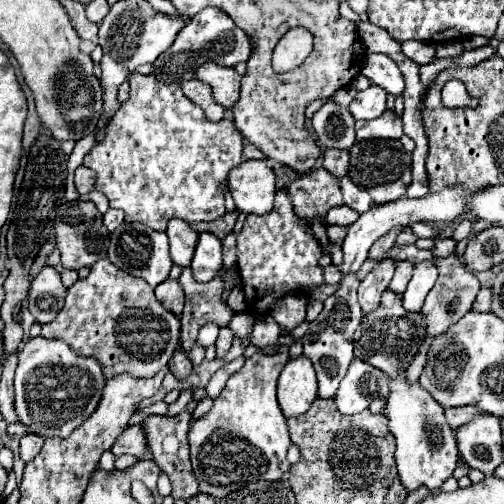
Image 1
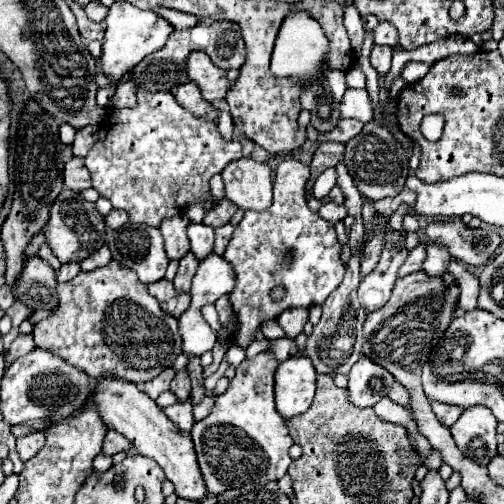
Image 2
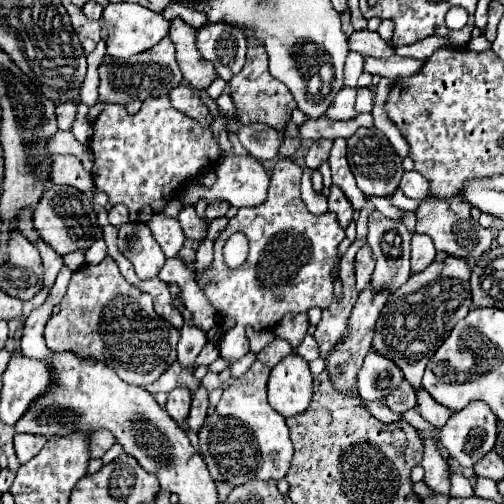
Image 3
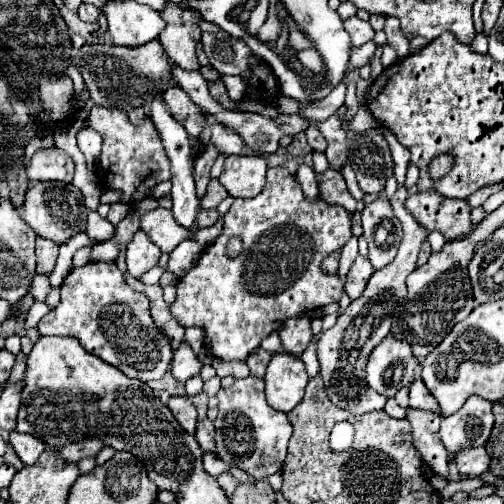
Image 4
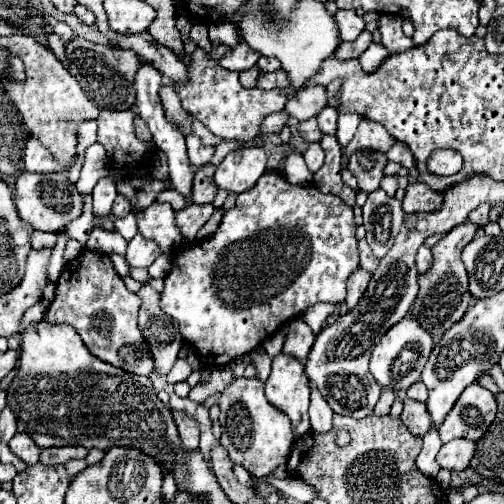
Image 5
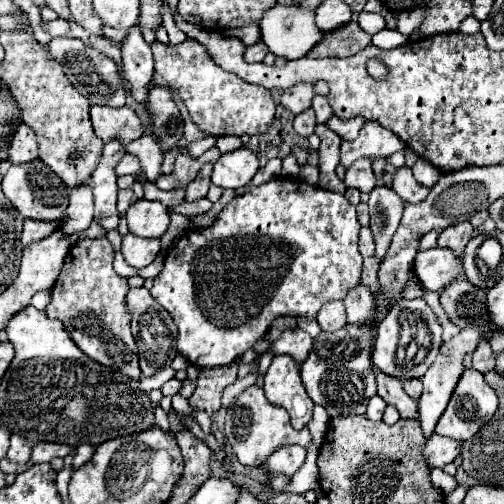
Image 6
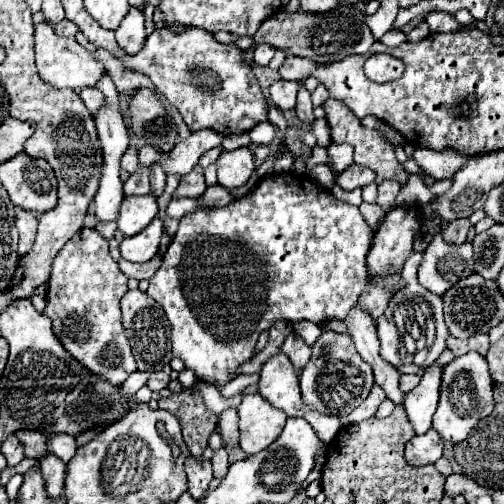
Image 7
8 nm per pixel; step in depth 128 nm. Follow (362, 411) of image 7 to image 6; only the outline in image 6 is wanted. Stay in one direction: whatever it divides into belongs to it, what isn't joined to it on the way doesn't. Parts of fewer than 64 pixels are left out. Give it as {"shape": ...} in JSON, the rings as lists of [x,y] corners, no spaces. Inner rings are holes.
{"shape":[[[376,394],[376,396],[372,396],[372,398],[368,400],[368,406],[366,406],[366,414],[364,414],[364,416],[370,418],[370,420],[380,420],[384,408],[386,408],[386,402]]]}

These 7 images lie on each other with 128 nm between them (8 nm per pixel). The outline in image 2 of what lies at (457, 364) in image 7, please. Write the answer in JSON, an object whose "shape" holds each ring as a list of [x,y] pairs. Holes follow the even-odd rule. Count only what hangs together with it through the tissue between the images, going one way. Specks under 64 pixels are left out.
{"shape":[[[486,406],[466,408],[450,432],[462,454],[476,464],[486,466],[496,456],[496,418]]]}

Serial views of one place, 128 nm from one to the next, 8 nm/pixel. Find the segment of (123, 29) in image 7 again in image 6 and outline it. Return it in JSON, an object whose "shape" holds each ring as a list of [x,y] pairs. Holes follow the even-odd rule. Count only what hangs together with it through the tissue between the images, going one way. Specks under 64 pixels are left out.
{"shape":[[[138,24],[128,30],[128,36],[120,42],[120,50],[122,50],[124,76],[130,82],[130,90],[134,98],[144,104],[154,74],[154,58],[150,44],[142,38]]]}

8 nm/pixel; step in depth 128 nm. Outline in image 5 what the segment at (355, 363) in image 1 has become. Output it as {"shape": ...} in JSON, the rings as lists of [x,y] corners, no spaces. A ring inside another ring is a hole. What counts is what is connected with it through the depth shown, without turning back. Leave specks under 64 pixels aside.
{"shape":[[[408,314],[408,316],[404,316],[404,320],[400,320],[398,324],[394,324],[394,326],[384,334],[384,338],[380,338],[380,342],[374,346],[372,356],[370,356],[370,372],[372,372],[372,376],[376,378],[376,382],[378,382],[380,386],[386,386],[386,388],[390,388],[390,390],[406,390],[408,386],[412,386],[414,382],[420,380],[420,372],[422,372],[422,368],[424,368],[424,364],[426,364],[426,360],[428,360],[428,356],[430,356],[430,352],[432,352],[432,348],[434,348],[434,338],[432,338],[432,334],[428,332],[428,328],[424,328],[418,320],[412,320],[412,314]],[[410,344],[418,344],[416,350],[420,352],[420,360],[418,360],[416,368],[410,370],[410,372],[404,374],[404,376],[402,376],[400,372],[392,372],[392,364],[394,364],[394,360],[398,358],[400,350],[406,348],[406,346],[410,346]]]}

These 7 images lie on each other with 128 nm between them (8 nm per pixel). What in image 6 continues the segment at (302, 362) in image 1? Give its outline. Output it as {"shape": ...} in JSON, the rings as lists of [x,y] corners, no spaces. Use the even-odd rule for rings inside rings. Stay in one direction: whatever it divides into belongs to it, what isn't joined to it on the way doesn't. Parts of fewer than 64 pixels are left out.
{"shape":[[[276,354],[264,376],[264,394],[270,404],[286,408],[292,426],[300,430],[312,420],[314,402],[308,398],[298,364],[288,354]]]}

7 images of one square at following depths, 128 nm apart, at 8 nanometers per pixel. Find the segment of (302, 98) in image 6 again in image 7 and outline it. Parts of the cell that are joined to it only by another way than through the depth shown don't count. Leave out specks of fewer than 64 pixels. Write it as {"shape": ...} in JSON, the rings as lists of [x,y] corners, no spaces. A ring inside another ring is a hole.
{"shape":[[[276,80],[270,86],[270,100],[274,102],[276,108],[280,110],[290,110],[296,104],[296,92],[298,92],[298,82],[288,82],[288,80]]]}

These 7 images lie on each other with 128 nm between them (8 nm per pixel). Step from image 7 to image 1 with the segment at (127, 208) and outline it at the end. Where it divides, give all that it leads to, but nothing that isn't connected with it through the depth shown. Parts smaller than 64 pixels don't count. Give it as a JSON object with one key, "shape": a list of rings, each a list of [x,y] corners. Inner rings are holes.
{"shape":[[[172,218],[168,222],[166,228],[168,240],[170,240],[170,256],[174,260],[174,264],[178,266],[190,266],[196,242],[198,242],[198,234],[180,218]]]}

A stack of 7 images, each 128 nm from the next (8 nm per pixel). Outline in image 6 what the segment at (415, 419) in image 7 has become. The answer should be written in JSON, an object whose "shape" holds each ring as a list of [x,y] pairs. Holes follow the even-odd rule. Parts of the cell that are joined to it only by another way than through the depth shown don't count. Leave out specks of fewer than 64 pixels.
{"shape":[[[470,328],[470,330],[462,330],[458,336],[454,336],[452,340],[444,342],[442,348],[440,348],[440,354],[436,356],[434,364],[426,370],[426,374],[422,376],[422,382],[424,382],[424,392],[422,396],[418,398],[418,420],[422,424],[422,432],[424,436],[428,438],[432,432],[434,432],[434,426],[438,422],[438,418],[442,416],[442,412],[446,410],[446,404],[450,400],[450,394],[464,370],[464,364],[462,364],[462,358],[464,354],[468,352],[474,352],[476,344],[478,344],[478,338],[486,338],[486,334],[482,334],[480,328]]]}

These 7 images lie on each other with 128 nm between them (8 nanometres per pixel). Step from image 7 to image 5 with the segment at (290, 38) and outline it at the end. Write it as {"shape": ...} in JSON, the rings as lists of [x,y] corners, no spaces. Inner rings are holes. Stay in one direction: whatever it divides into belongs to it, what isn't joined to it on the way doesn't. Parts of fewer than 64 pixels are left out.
{"shape":[[[222,20],[222,22],[218,22],[218,24],[208,26],[208,34],[210,34],[210,40],[212,40],[212,42],[218,40],[218,42],[228,44],[228,46],[242,42],[242,40],[240,40],[240,32],[236,32],[236,24],[232,24],[232,22],[228,22],[228,20]],[[364,30],[354,42],[342,42],[340,48],[336,48],[336,58],[340,58],[340,60],[358,58],[370,46],[370,42],[372,42],[372,36],[368,30]]]}

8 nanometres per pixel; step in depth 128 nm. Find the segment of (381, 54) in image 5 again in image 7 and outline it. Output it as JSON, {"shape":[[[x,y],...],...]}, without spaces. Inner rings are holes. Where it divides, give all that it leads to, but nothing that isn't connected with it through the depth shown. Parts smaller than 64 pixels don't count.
{"shape":[[[388,30],[382,38],[380,38],[382,44],[386,46],[396,46],[396,42],[406,42],[406,34],[402,30]]]}

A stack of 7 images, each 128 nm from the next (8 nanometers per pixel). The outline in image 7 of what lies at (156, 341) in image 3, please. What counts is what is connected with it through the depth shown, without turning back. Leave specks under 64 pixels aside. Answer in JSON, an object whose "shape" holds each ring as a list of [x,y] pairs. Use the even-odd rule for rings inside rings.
{"shape":[[[82,228],[72,236],[52,262],[44,314],[52,320],[52,330],[64,350],[94,376],[120,384],[136,370],[128,338],[124,336],[120,298],[128,292],[128,276],[118,268],[108,252],[108,240],[94,228]]]}

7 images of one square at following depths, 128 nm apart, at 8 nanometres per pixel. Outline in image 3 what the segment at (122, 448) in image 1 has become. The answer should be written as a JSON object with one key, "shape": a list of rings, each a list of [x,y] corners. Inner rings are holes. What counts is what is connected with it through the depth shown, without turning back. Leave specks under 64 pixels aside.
{"shape":[[[98,430],[92,432],[90,436],[90,456],[92,458],[102,458],[104,452],[116,442],[116,438],[112,438],[112,434],[108,430]]]}

